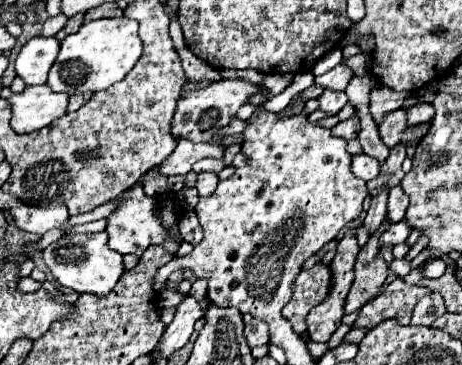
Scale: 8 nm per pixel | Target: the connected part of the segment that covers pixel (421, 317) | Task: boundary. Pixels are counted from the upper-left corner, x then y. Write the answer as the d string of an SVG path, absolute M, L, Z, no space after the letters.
M437 291L427 293L423 299L417 301L413 315L411 315L411 325L425 325L429 327L437 317L441 317L445 313L445 305L443 305L443 297Z

